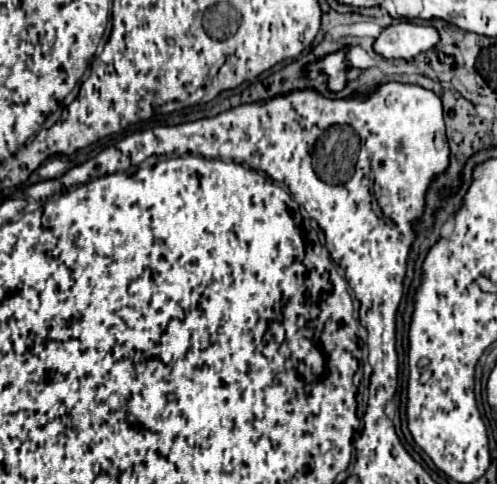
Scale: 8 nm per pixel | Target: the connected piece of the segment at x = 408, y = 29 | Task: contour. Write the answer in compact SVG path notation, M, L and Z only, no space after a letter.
M399 22L385 28L375 40L375 52L385 58L415 58L421 52L431 50L439 42L439 30L433 26Z

